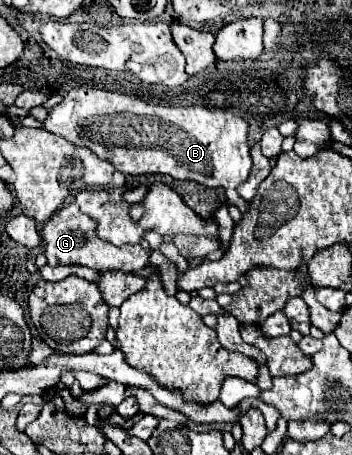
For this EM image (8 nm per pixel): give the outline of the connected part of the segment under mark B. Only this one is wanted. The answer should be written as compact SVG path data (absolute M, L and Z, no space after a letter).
M79 87L79 89L71 89L61 103L49 109L49 115L43 125L49 133L65 137L75 147L85 147L93 151L99 159L109 161L117 171L125 175L161 173L181 181L185 179L199 181L205 187L223 187L229 205L235 205L243 213L245 209L249 209L249 201L245 201L237 193L237 187L251 173L247 123L231 109L209 109L201 105L169 107L159 103L145 103L139 97L125 95L125 93L113 93L97 87Z

